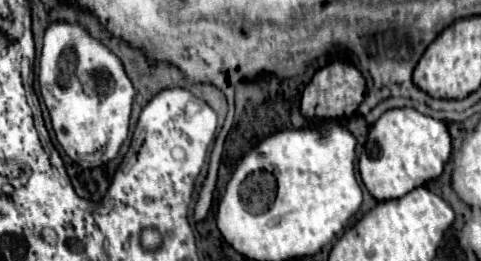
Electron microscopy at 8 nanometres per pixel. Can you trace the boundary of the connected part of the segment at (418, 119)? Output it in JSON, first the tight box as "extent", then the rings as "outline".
{"extent":[358,108,450,200],"outline":[[[392,108],[370,126],[358,170],[362,182],[376,200],[390,200],[438,178],[448,156],[450,134],[444,120],[424,116],[414,108]]]}

